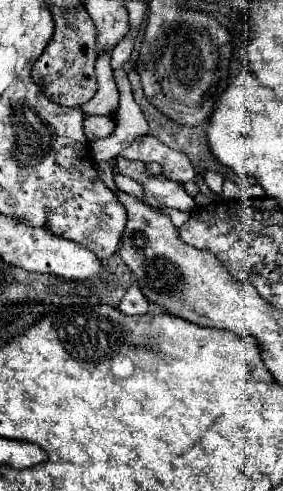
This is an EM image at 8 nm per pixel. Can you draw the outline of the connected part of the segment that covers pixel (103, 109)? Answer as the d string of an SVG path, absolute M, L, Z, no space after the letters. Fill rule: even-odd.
M110 50L102 52L96 60L96 76L98 76L98 92L90 102L82 106L84 114L104 114L104 116L114 116L118 110L120 102L120 92L114 82L112 66L110 66Z

